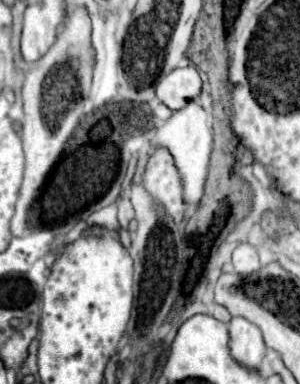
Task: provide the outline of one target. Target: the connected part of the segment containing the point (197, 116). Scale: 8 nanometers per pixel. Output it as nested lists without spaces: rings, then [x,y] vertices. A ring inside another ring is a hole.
[[[190,99],[182,109],[174,111],[174,115],[156,131],[156,143],[170,149],[170,153],[176,161],[176,167],[180,171],[180,177],[182,177],[184,197],[192,207],[196,207],[202,199],[202,191],[204,191],[204,183],[206,183],[206,175],[208,175],[208,165],[210,165],[212,143],[214,143],[208,111],[202,105],[198,105],[194,99]]]

